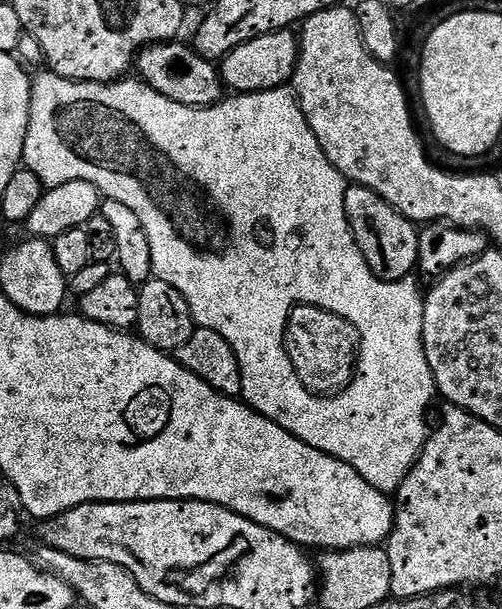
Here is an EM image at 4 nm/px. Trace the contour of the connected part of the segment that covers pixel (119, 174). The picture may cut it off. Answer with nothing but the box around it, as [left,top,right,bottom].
[22,71,437,495]

